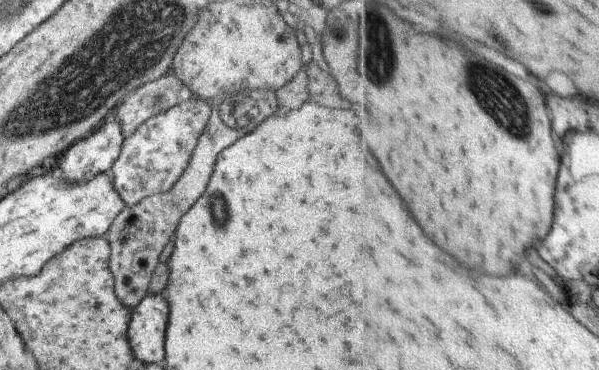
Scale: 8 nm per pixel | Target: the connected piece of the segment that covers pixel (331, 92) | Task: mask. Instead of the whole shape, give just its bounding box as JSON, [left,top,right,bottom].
[303,60,339,109]

